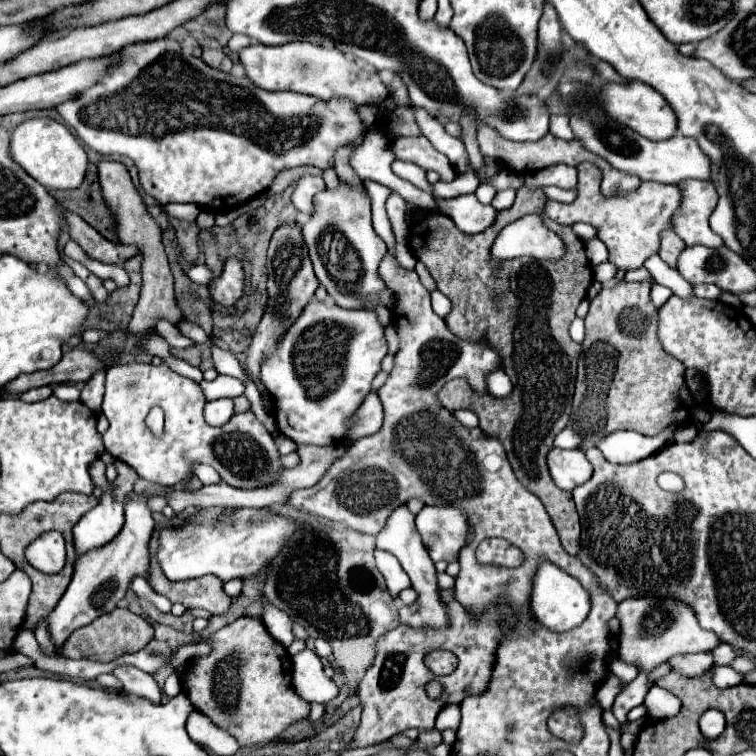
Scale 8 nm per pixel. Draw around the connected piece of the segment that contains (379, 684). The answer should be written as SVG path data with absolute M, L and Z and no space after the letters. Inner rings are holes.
M454 588L442 590L440 596L446 606L448 626L444 626L440 630L432 630L432 628L414 630L410 626L400 624L398 628L394 628L388 634L378 638L376 658L374 658L372 666L366 670L366 674L360 682L360 688L358 688L358 696L360 696L360 702L364 708L362 722L360 722L352 742L344 750L380 744L408 728L432 730L434 720L444 706L460 704L468 694L482 694L488 688L492 666L496 664L498 644L506 636L506 630L500 628L502 622L506 620L506 612L496 606L480 616L472 616L456 600ZM432 650L454 652L458 656L458 668L448 676L432 674L422 660L424 654L428 654ZM430 680L438 680L440 684L444 684L442 698L430 700L426 696L424 686Z

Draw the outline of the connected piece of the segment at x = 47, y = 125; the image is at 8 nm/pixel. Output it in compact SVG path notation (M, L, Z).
M32 118L22 122L10 138L10 158L48 190L78 188L86 172L86 152L72 132L52 118Z

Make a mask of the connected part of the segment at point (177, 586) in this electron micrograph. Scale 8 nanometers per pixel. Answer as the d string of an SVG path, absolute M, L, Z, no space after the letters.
M156 526L150 538L150 576L148 582L152 588L166 596L170 602L180 602L188 610L190 608L204 608L210 614L224 614L228 612L232 598L222 590L222 582L216 576L204 576L188 582L168 582L164 578L160 566L156 566L156 546L158 546L158 536L160 536L162 526Z

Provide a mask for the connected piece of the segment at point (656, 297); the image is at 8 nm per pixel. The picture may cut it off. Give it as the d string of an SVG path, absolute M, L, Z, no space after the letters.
M654 284L654 286L652 286L652 302L654 302L656 308L664 306L664 302L666 302L670 296L672 296L672 292L670 292L668 288L664 288L664 286L660 286L660 284Z

